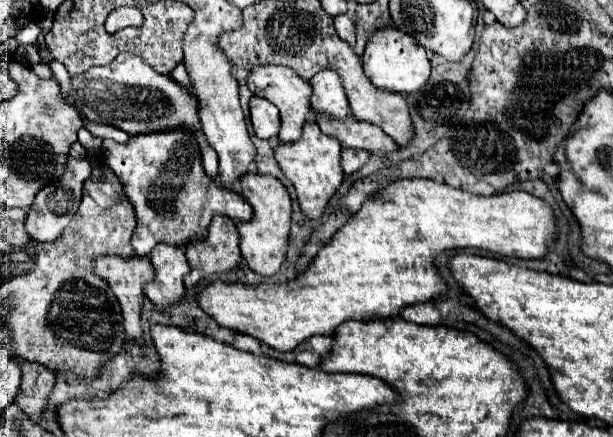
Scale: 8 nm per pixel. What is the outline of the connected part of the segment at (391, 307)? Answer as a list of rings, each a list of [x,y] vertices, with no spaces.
[[[397,179],[383,191],[367,197],[361,209],[327,241],[313,257],[311,265],[297,279],[269,285],[243,285],[213,281],[197,293],[199,307],[219,325],[251,335],[277,351],[293,351],[299,343],[313,335],[333,335],[335,329],[349,319],[387,319],[395,317],[405,305],[425,303],[445,293],[445,285],[433,267],[437,253],[453,249],[485,249],[497,255],[537,259],[547,253],[547,241],[555,239],[557,225],[551,207],[525,191],[509,191],[491,197],[479,197],[463,189],[449,187],[431,179]]]

